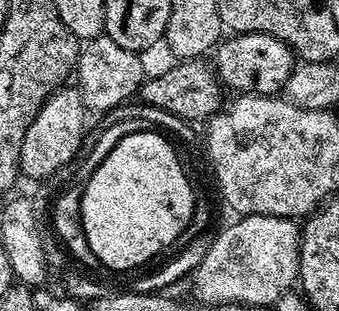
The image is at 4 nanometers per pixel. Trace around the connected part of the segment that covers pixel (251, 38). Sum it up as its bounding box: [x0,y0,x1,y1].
[214,32,298,95]

